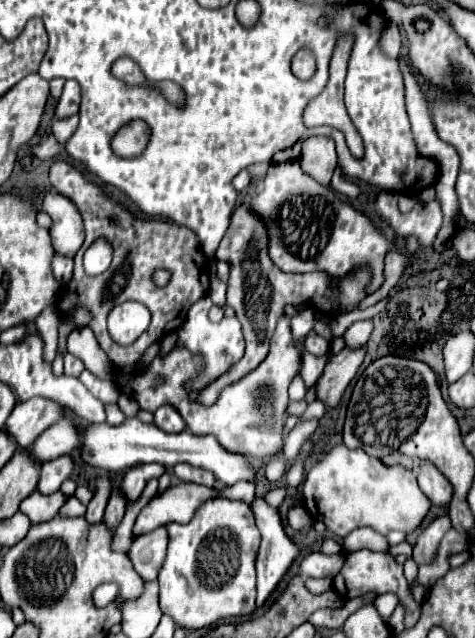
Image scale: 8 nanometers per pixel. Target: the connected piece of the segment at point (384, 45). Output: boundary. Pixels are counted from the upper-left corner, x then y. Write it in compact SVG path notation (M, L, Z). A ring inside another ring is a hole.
M387 27L380 37L380 49L388 55L388 57L398 57L401 48L401 35L399 29L391 29Z

